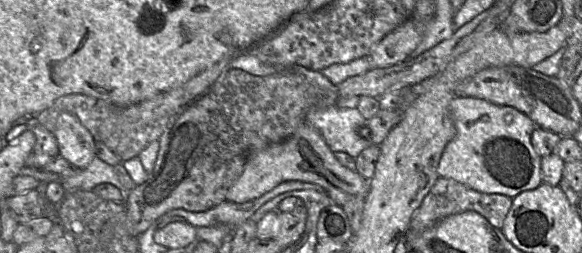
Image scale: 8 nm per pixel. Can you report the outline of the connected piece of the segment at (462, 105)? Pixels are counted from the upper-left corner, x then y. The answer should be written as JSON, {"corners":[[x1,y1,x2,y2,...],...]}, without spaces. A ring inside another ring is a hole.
{"corners":[[455,96,450,111,456,134,440,157,440,178,453,179,478,192,511,198,542,184,542,157,531,144,531,134,539,127,528,116,510,106,465,96]]}

